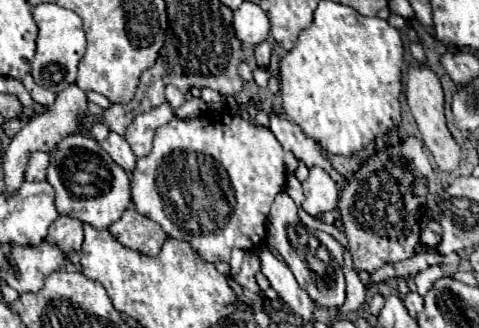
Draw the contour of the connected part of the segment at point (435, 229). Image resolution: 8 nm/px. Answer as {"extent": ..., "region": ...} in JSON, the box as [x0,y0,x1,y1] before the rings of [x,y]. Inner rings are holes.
{"extent":[422,221,442,247],"region":[[[430,221],[428,227],[422,231],[422,243],[426,247],[436,247],[442,239],[442,227],[438,221]]]}

